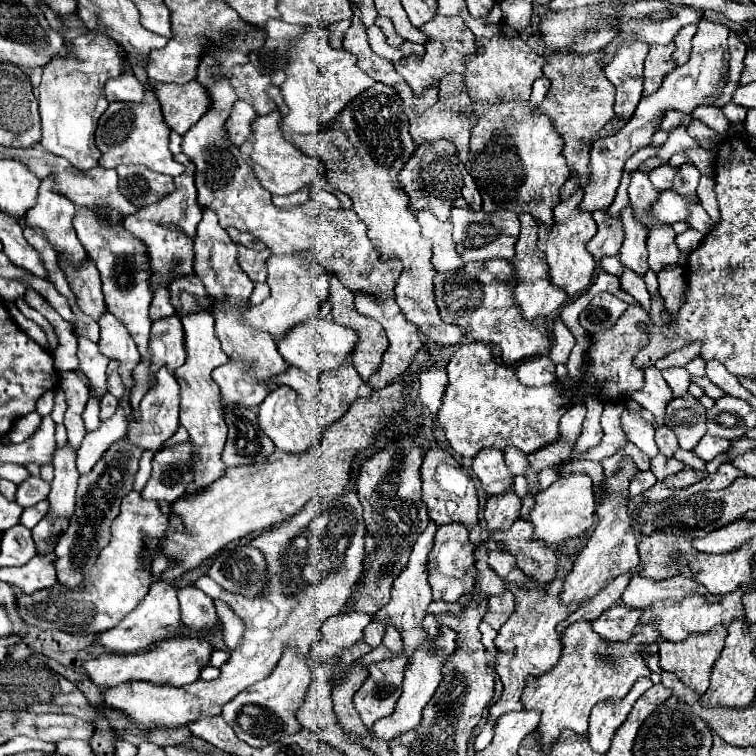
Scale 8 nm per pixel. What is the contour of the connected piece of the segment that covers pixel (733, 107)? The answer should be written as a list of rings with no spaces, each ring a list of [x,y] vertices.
[[[730,101],[730,103],[726,103],[726,105],[722,107],[722,111],[724,111],[724,115],[728,117],[730,123],[742,123],[742,119],[746,119],[746,111],[748,111],[748,109]]]

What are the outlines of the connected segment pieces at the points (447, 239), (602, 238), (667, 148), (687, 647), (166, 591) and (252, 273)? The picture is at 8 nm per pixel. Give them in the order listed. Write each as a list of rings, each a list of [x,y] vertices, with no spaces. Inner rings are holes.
[[[422,211],[416,215],[422,235],[432,241],[432,265],[438,273],[446,273],[458,267],[464,267],[462,257],[456,251],[456,243],[452,241],[452,225],[438,221],[432,213]]]
[[[594,211],[594,221],[598,225],[597,233],[586,245],[588,251],[592,253],[592,257],[596,261],[600,261],[606,255],[618,255],[618,251],[620,251],[618,243],[624,237],[622,221],[618,217],[610,217],[608,211],[604,211],[604,213]],[[600,223],[602,223],[602,229],[600,229]]]
[[[678,127],[678,129],[674,129],[674,131],[668,135],[668,141],[660,147],[658,157],[664,159],[664,163],[666,163],[674,153],[686,151],[686,149],[690,149],[690,147],[698,147],[698,143],[688,135],[686,127]]]
[[[714,627],[714,631],[706,631],[702,635],[688,635],[682,643],[670,643],[670,641],[660,641],[660,667],[664,671],[670,671],[674,675],[678,675],[678,679],[704,693],[710,685],[710,669],[714,659],[718,659],[722,647],[724,647],[724,639],[726,639],[726,627]]]
[[[154,581],[150,585],[148,595],[142,599],[142,603],[130,615],[126,615],[126,619],[122,619],[118,627],[104,631],[98,637],[98,643],[112,653],[138,653],[152,643],[158,643],[166,637],[176,635],[178,627],[180,627],[180,607],[178,607],[176,589],[172,589],[164,581]]]
[[[238,245],[238,263],[242,271],[250,277],[250,281],[266,281],[266,259],[270,257],[270,251],[254,251],[248,247]]]

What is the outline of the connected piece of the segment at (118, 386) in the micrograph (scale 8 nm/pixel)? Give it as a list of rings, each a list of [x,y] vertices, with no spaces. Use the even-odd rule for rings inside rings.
[[[110,361],[110,369],[106,369],[106,375],[108,375],[108,393],[120,397],[124,393],[124,385],[122,385],[122,379],[118,375],[118,363],[116,361]]]

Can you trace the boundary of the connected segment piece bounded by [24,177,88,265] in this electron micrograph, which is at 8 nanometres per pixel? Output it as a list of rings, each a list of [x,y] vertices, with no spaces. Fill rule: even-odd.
[[[54,177],[42,181],[38,191],[38,203],[26,213],[24,225],[42,229],[50,245],[58,255],[62,255],[68,263],[84,263],[88,259],[82,243],[78,243],[76,231],[72,227],[74,219],[74,203],[64,195],[52,191]]]

